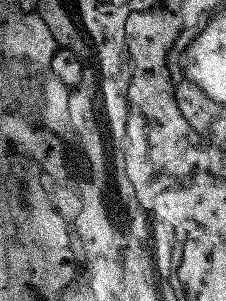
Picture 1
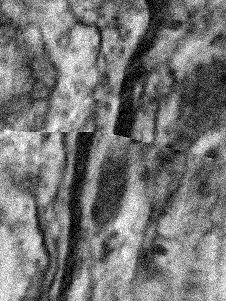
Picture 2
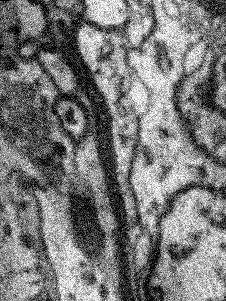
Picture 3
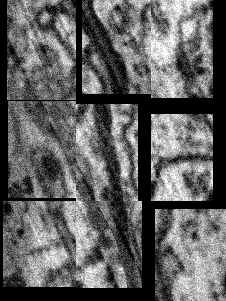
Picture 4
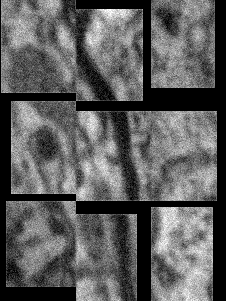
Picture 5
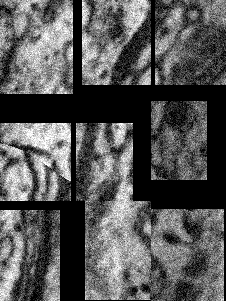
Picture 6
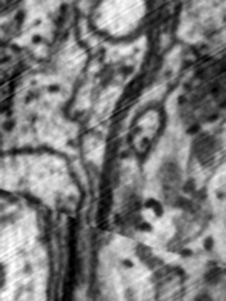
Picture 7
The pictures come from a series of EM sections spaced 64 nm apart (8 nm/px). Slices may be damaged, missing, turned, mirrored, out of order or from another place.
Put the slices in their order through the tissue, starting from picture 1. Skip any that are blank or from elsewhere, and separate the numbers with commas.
1, 2, 3, 4, 5, 6, 7

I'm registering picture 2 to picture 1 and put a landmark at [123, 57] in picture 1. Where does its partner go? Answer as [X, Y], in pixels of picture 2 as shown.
[102, 70]

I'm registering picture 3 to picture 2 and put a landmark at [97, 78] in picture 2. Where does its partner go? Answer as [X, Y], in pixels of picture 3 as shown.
[130, 98]

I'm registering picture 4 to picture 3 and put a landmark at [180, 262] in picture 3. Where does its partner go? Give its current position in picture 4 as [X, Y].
[191, 233]

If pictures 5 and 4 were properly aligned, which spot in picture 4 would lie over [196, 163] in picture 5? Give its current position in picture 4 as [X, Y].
[186, 154]

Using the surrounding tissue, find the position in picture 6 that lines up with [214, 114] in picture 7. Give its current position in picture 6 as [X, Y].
[211, 79]

